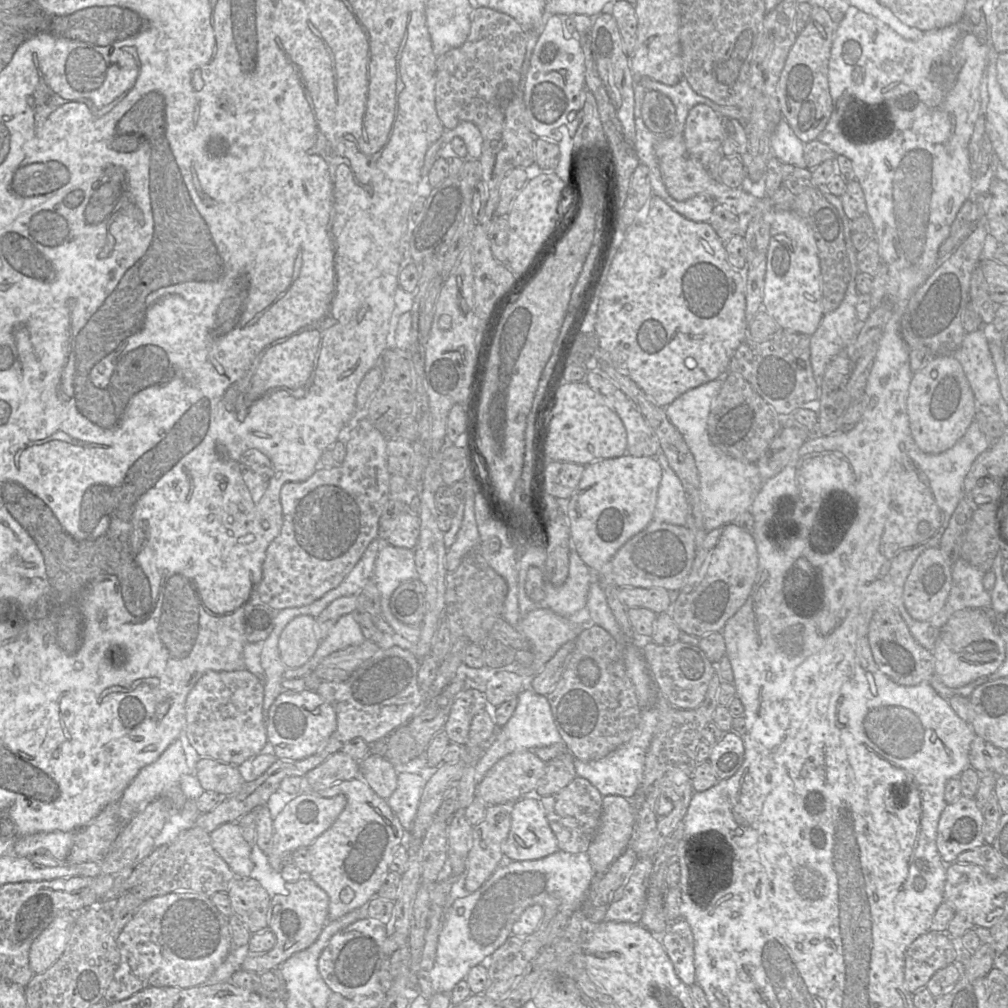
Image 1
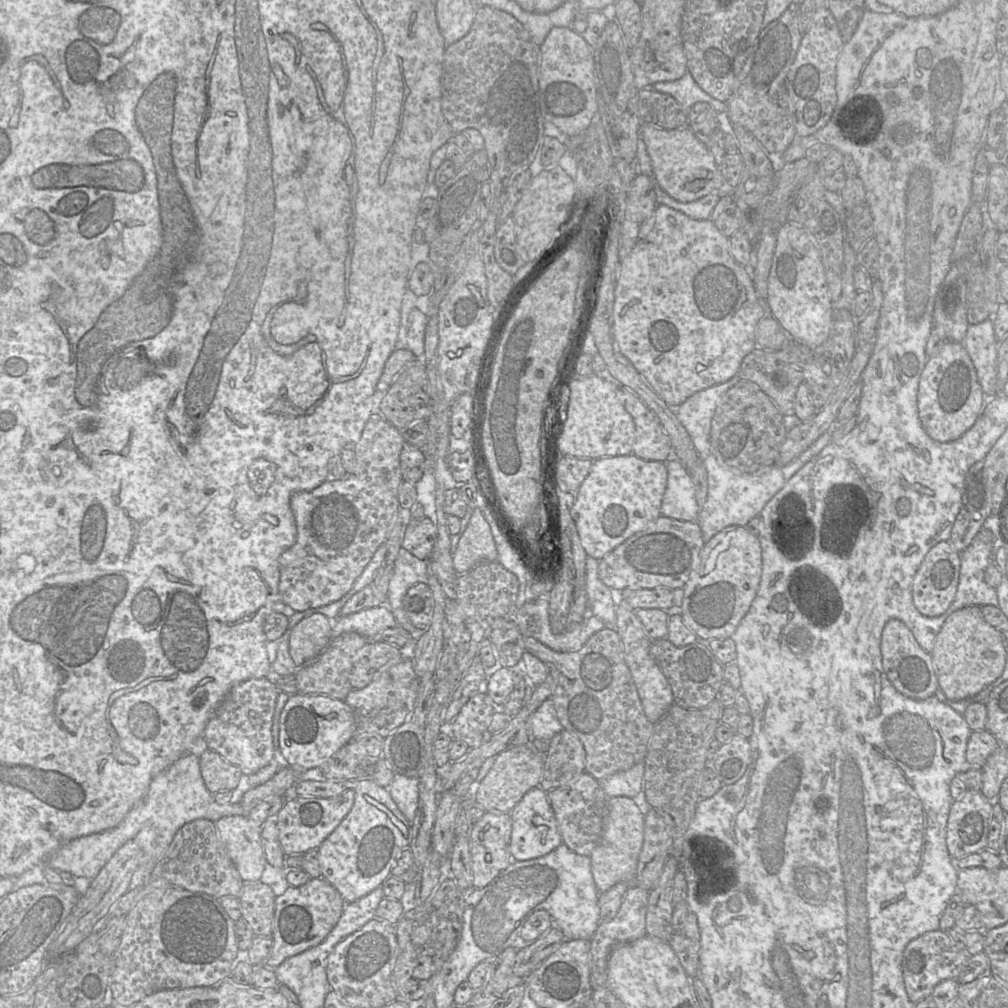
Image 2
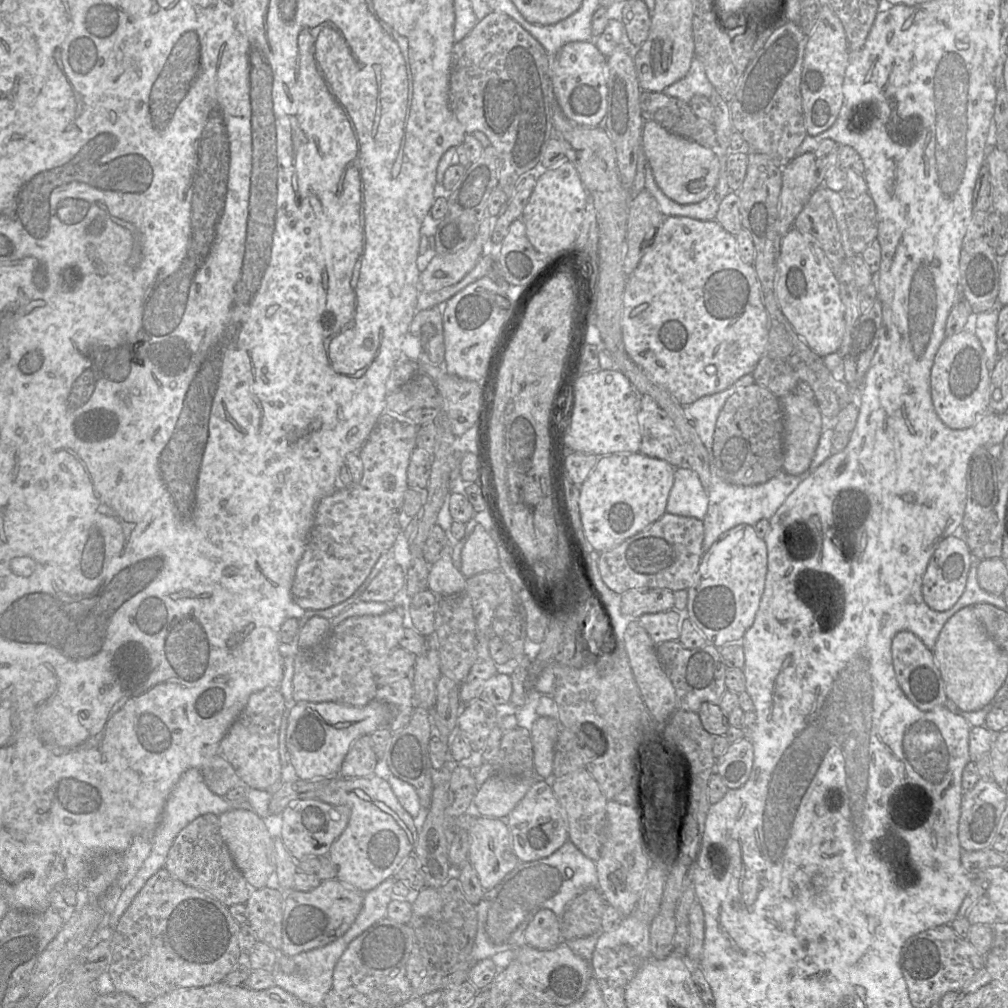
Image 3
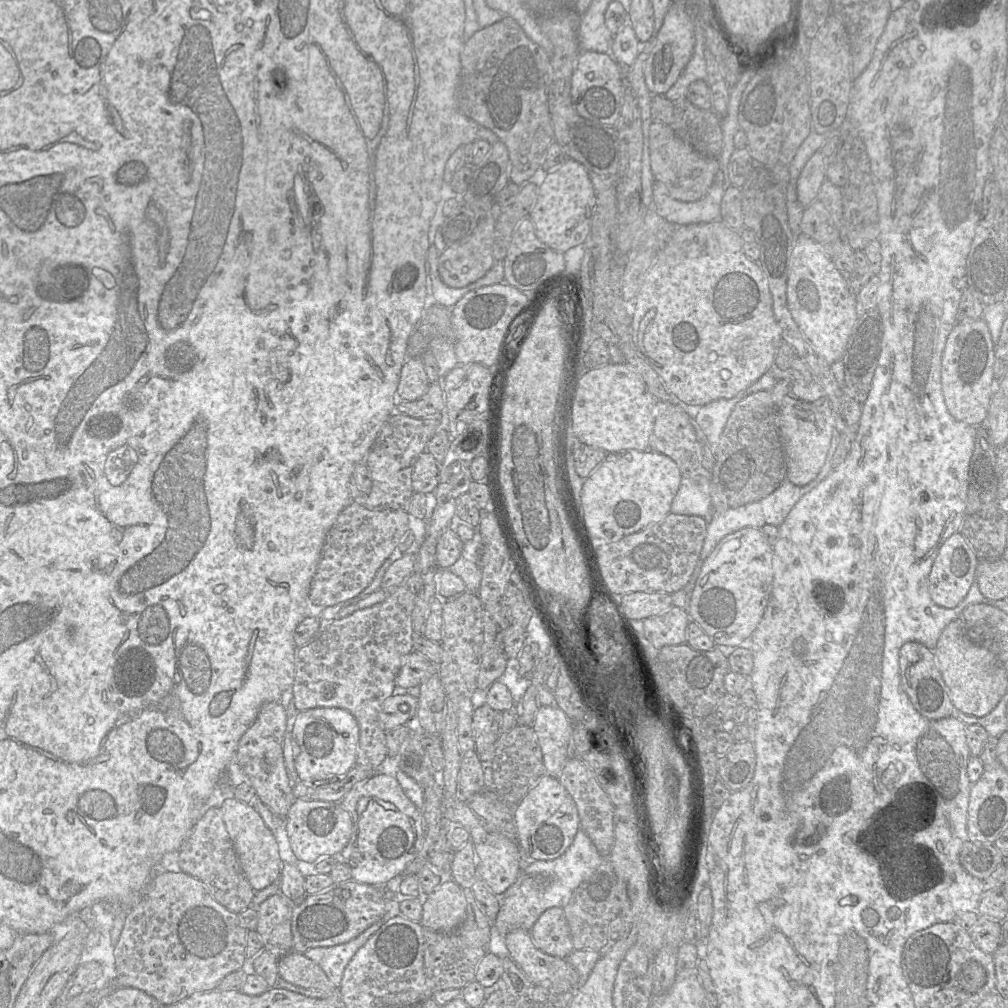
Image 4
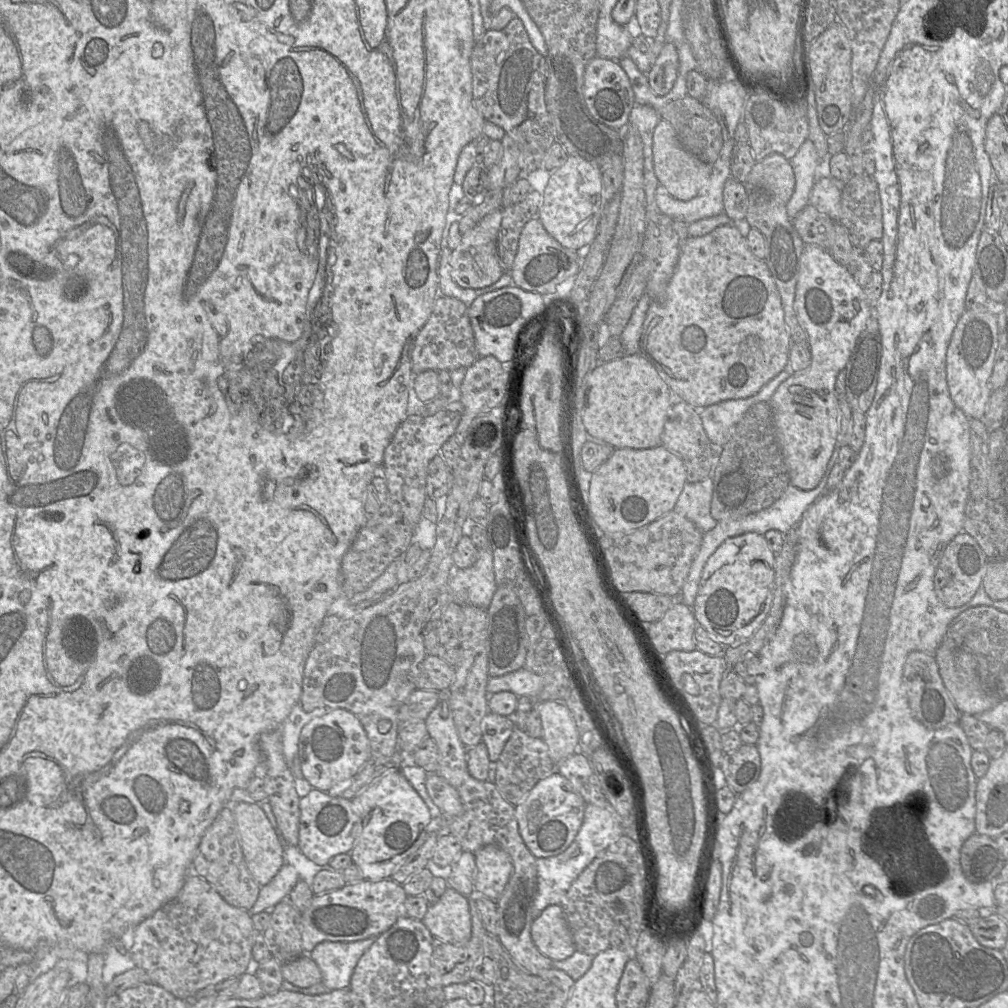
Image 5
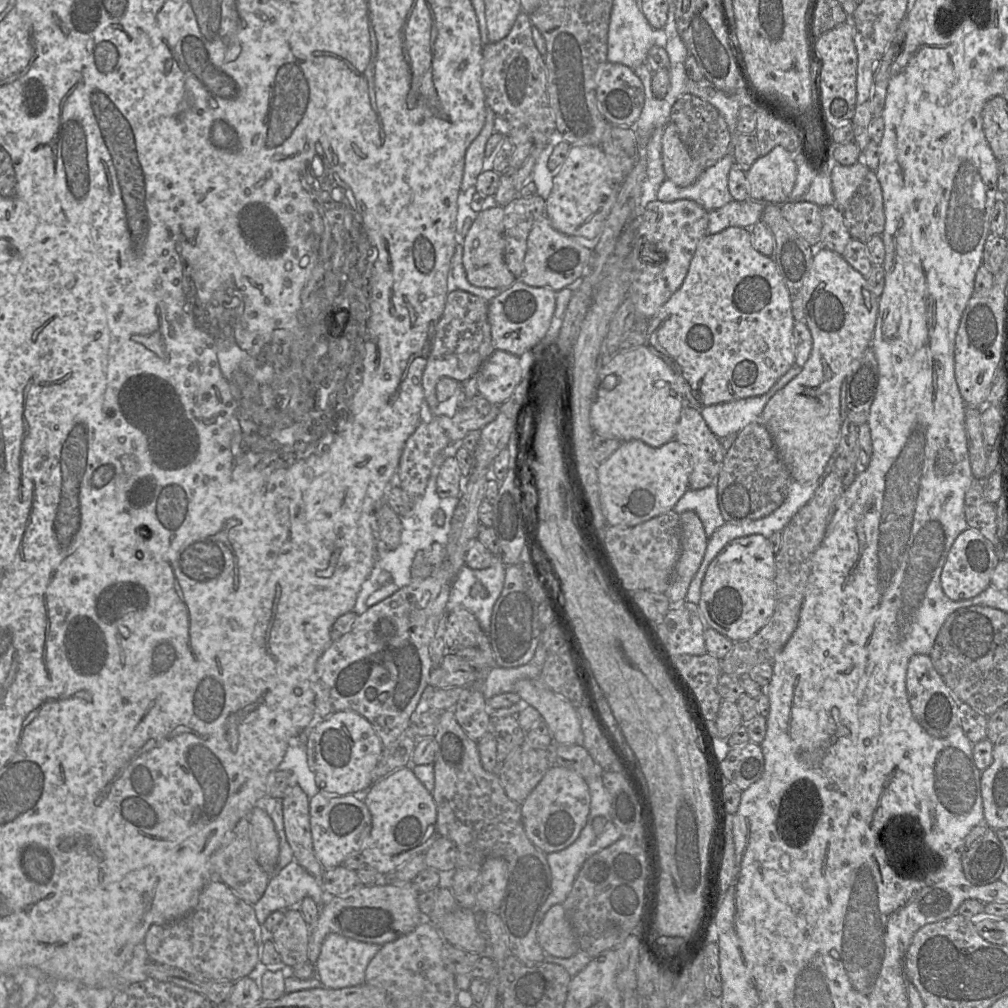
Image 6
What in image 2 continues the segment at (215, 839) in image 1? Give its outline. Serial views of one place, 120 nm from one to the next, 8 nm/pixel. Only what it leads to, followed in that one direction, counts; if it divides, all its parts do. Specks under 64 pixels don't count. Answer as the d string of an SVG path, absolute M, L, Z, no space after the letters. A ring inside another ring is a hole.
M243 815L225 816L215 824L220 840L243 881L259 881L267 863L261 827Z

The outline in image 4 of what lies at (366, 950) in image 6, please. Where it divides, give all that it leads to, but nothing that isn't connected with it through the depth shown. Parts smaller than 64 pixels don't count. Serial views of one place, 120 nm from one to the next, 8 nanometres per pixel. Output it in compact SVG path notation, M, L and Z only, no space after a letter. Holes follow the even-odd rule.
M380 920L372 924L364 932L344 944L330 947L314 947L306 950L302 954L315 962L326 974L331 984L338 989L343 972L350 960L359 948L378 931L384 921L385 920Z

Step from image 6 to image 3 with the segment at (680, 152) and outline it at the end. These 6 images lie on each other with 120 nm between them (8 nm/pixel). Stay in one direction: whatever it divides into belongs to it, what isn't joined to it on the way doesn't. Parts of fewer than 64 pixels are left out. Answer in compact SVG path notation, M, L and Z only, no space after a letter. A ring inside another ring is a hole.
M645 120L642 126L642 143L656 184L672 201L678 204L698 203L705 199L717 184L719 160L712 149L674 135L656 121Z

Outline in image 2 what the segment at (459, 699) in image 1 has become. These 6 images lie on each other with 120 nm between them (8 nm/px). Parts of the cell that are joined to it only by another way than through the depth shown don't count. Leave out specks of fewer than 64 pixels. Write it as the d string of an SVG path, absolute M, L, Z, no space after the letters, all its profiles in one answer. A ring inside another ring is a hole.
M475 693L450 724L453 740L463 741L470 749L486 742L491 737L488 726L496 706L486 693Z

